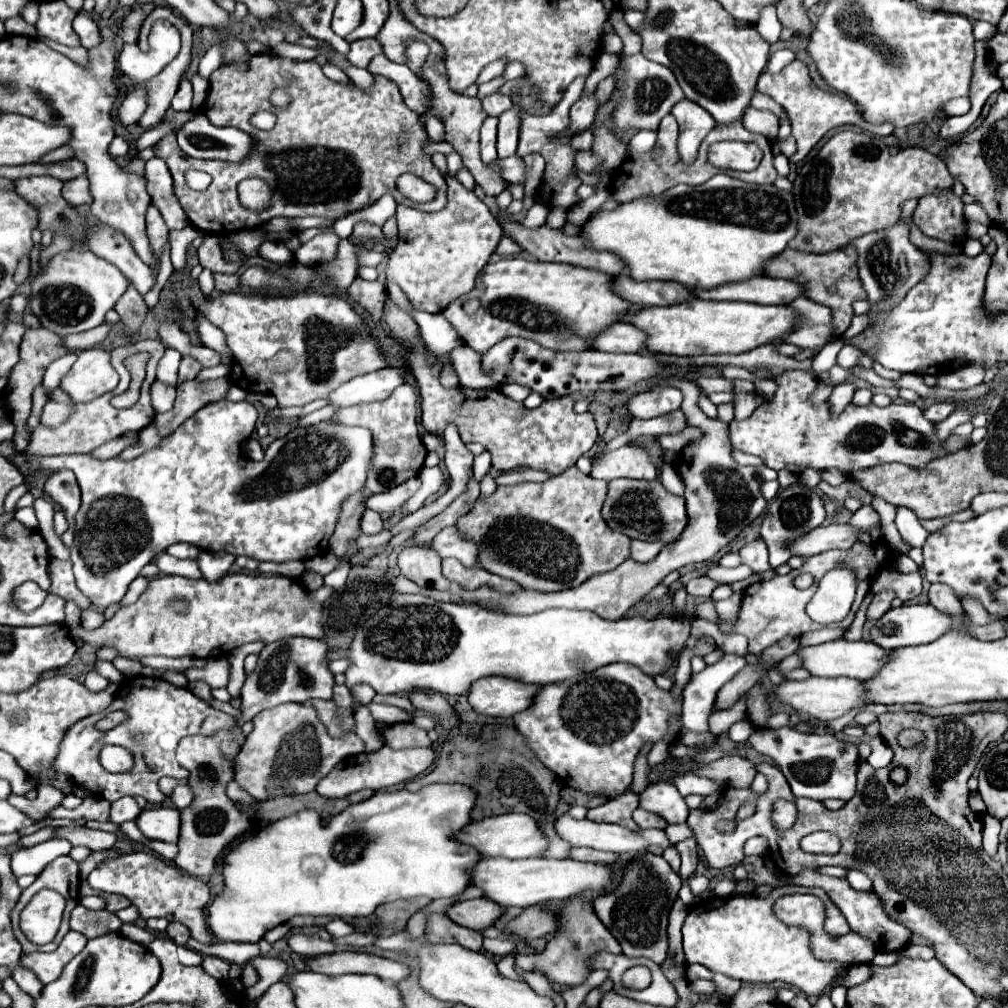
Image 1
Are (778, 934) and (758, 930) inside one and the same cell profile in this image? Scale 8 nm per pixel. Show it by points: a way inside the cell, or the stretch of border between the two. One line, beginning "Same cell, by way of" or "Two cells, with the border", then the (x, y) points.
Same cell, by way of (765, 940)

